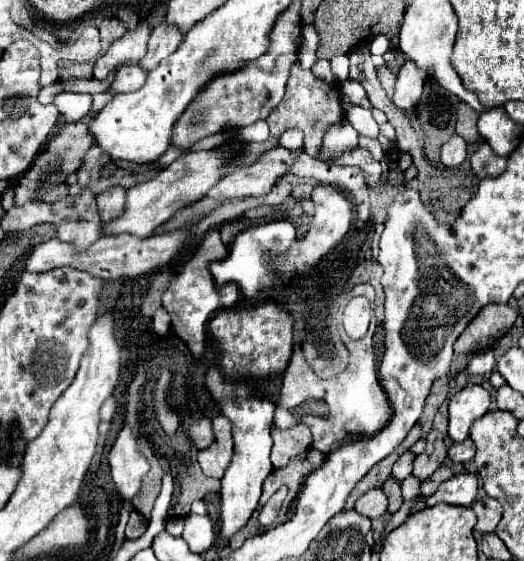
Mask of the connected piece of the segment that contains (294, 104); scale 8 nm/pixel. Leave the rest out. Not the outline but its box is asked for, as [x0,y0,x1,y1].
[267,63,343,155]

